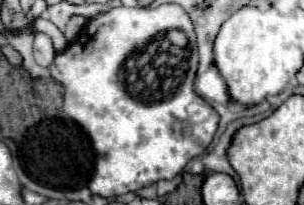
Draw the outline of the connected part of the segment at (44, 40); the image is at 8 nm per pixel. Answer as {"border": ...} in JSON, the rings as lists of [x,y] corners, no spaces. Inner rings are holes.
{"border":[[[35,33],[35,45],[33,45],[33,55],[35,55],[35,61],[41,65],[41,67],[49,67],[55,59],[55,49],[53,49],[53,43],[47,35],[41,35],[41,33]]]}

